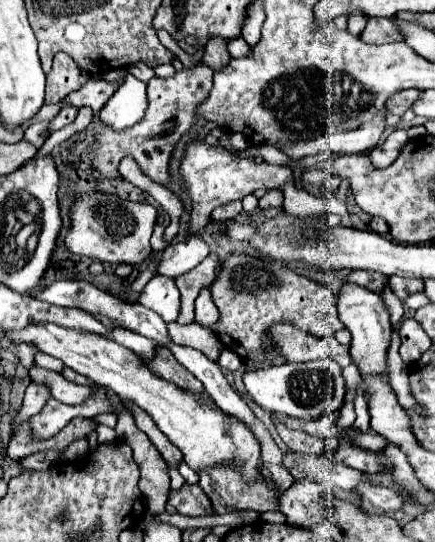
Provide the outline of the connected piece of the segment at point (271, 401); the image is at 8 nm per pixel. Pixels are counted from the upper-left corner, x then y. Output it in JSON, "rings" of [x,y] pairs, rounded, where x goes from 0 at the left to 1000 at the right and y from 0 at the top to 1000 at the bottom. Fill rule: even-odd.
{"rings":[[[740,662],[699,673],[634,673],[621,681],[561,688],[566,725],[602,751],[630,762],[653,762],[685,773],[726,773],[745,762],[763,762],[786,751],[795,710],[786,699],[786,681],[763,662]]]}

